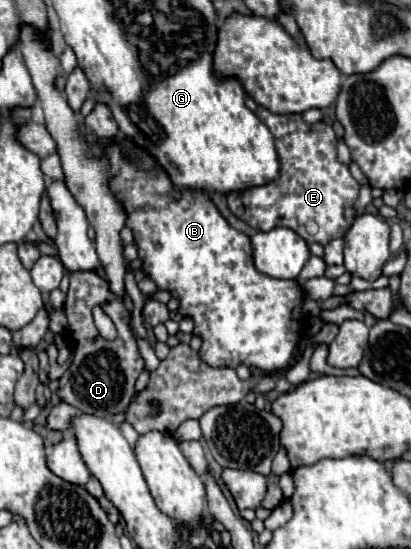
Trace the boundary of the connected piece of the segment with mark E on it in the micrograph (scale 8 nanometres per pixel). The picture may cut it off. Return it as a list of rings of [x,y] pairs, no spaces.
[[[259,108],[257,116],[275,136],[275,146],[281,160],[281,176],[271,184],[251,188],[243,194],[231,192],[227,196],[229,210],[255,230],[271,230],[279,226],[291,228],[307,244],[317,242],[325,246],[331,240],[345,236],[349,228],[349,222],[345,220],[345,208],[355,204],[359,196],[359,182],[351,176],[349,168],[337,160],[333,128],[325,122],[307,124],[299,114],[271,114],[265,108]]]

